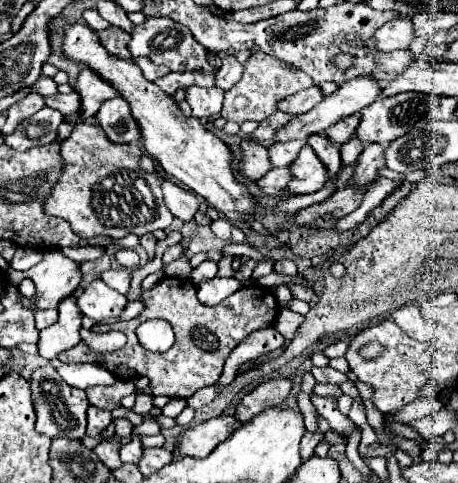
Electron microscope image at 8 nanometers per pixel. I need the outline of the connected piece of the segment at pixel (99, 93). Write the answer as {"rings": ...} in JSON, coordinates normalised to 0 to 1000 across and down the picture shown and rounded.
{"rings":[[[181,141],[172,149],[172,161],[168,161],[168,174],[159,178],[164,190],[172,195],[177,203],[177,224],[172,224],[172,236],[168,244],[164,240],[151,240],[142,244],[142,253],[181,253],[199,240],[207,240],[207,232],[216,228],[216,219],[229,211],[229,207],[242,207],[251,203],[251,182],[242,182],[238,174],[225,174],[225,166],[216,166],[207,157],[207,149],[194,149],[194,141]]]}

